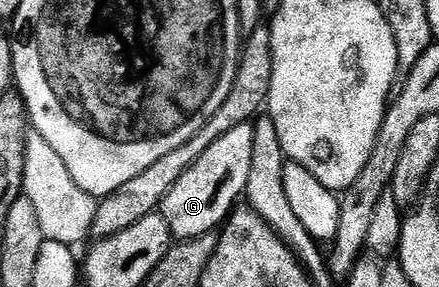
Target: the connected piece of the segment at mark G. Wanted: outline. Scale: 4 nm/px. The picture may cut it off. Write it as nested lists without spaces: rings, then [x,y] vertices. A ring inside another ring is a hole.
[[[254,124],[233,127],[229,135],[217,139],[177,183],[165,195],[161,212],[176,242],[192,241],[206,233],[215,233],[231,216],[247,192],[249,183],[249,163],[253,163]]]

